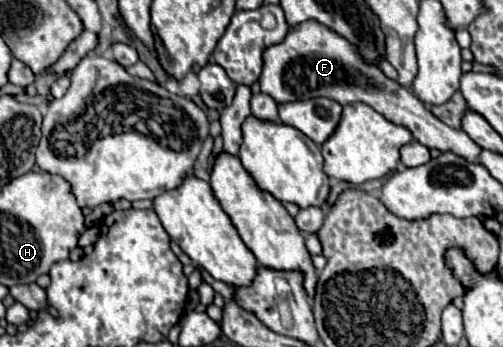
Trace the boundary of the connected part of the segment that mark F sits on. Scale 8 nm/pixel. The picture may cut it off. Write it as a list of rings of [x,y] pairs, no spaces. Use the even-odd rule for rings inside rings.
[[[315,21],[289,29],[283,43],[273,45],[263,53],[263,73],[259,77],[259,85],[261,93],[273,97],[277,103],[307,101],[315,97],[329,97],[341,105],[361,101],[383,113],[389,121],[407,127],[415,141],[429,149],[437,149],[441,153],[453,151],[469,163],[475,163],[481,153],[481,147],[475,145],[465,131],[457,131],[441,123],[409,89],[403,89],[397,81],[387,79],[379,67],[359,61],[359,57],[355,57],[355,49],[351,49],[343,37],[323,29],[323,25],[315,25]]]

